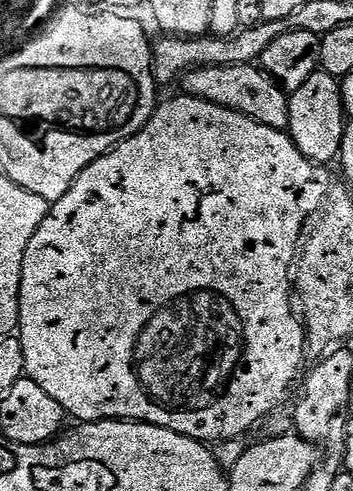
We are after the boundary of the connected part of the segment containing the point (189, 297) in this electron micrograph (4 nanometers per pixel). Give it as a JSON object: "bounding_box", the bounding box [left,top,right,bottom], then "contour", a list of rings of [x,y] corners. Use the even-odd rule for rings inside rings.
{"bounding_box":[17,97,333,444],"contour":[[[182,97],[160,101],[151,118],[132,138],[120,142],[115,149],[86,166],[69,192],[48,209],[41,228],[37,228],[25,252],[17,337],[23,349],[26,377],[41,384],[41,388],[61,404],[64,415],[71,417],[72,414],[83,424],[108,420],[148,422],[150,426],[160,426],[204,444],[218,444],[242,439],[242,434],[249,433],[266,414],[273,413],[286,400],[291,385],[298,383],[304,373],[303,357],[309,351],[309,343],[302,317],[298,313],[291,314],[293,267],[305,231],[324,209],[333,183],[327,171],[330,169],[306,158],[290,133],[269,128],[203,98]]]}

